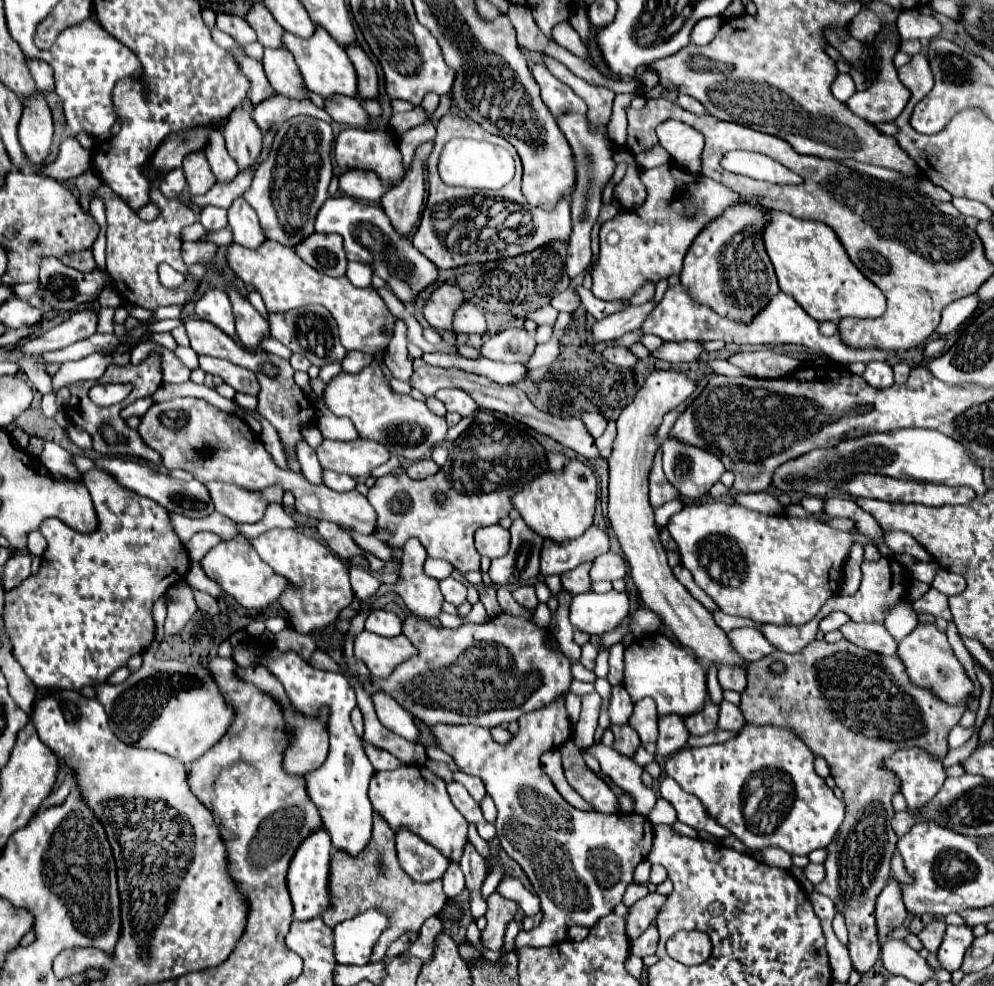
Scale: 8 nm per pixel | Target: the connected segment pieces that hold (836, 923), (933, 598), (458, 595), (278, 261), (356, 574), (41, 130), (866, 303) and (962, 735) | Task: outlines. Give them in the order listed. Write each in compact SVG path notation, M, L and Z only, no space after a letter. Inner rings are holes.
M837 911L835 913L835 919L833 919L833 929L835 929L835 935L847 945L847 927L845 927L845 919L843 915Z
M931 587L931 591L927 591L927 595L923 595L917 601L913 601L913 609L915 611L927 611L933 617L943 617L947 621L951 619L947 597L943 593L939 593L937 589L933 589L933 587Z
M447 577L447 579L443 579L439 585L441 585L441 593L443 593L445 601L449 601L449 603L453 603L453 605L461 605L461 603L465 601L467 587L465 587L461 581L457 581L457 579L453 579L453 577Z
M265 241L259 249L245 249L237 243L231 243L227 249L227 265L239 279L257 287L267 305L267 311L285 313L301 305L323 305L337 321L339 337L347 351L373 355L375 351L385 349L391 341L395 317L373 287L361 289L351 285L347 277L329 277L317 269L311 269L297 257L293 249L289 249L289 245Z
M351 568L350 582L355 596L364 600L376 593L381 582L364 570Z
M41 93L25 99L23 117L19 121L19 143L33 165L43 165L53 139L53 121L47 101Z
M771 211L769 227L765 229L765 249L775 267L781 291L791 293L815 321L837 323L843 317L881 317L885 313L885 295L851 263L829 225Z
M953 727L949 731L949 747L955 749L955 747L961 747L969 737L973 735L973 729L963 729L963 727Z

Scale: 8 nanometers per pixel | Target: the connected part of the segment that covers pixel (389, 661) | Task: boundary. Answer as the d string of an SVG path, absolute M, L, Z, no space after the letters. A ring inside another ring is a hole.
M361 631L353 643L355 661L365 661L367 669L375 677L391 675L391 671L399 663L407 661L415 653L417 653L417 649L403 635L385 639L385 637L373 635L369 631Z

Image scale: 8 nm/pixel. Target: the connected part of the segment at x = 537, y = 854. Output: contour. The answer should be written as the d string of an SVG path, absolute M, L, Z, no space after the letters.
M557 699L549 707L541 711L527 713L519 719L519 733L513 741L499 744L493 741L489 729L475 727L475 725L435 725L433 737L437 737L437 747L447 751L453 757L457 767L467 773L479 777L491 799L495 801L499 815L497 815L497 837L505 853L515 859L521 869L527 873L535 893L541 899L541 909L545 913L541 925L531 931L521 931L517 935L517 947L551 947L565 941L565 929L573 925L593 927L601 917L613 913L615 905L621 903L621 897L629 883L633 883L635 867L647 857L651 843L653 843L653 825L637 815L637 813L613 813L603 815L597 811L579 811L573 809L553 787L547 773L543 773L539 765L539 757L545 751L557 749L571 737L569 729L571 721L565 711L563 699Z

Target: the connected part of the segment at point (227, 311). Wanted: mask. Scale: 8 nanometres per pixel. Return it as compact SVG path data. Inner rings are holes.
M207 289L203 297L195 303L195 313L199 319L217 325L223 333L235 339L235 317L231 311L231 301L221 289Z

